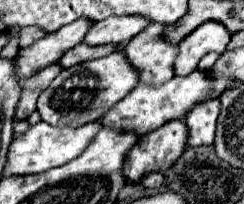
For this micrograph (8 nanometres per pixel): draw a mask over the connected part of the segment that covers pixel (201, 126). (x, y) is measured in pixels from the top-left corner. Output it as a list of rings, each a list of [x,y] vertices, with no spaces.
[[[219,98],[205,100],[187,114],[185,122],[189,126],[189,146],[201,146],[201,144],[213,144],[215,140],[215,128],[217,128],[217,116],[219,116]]]

